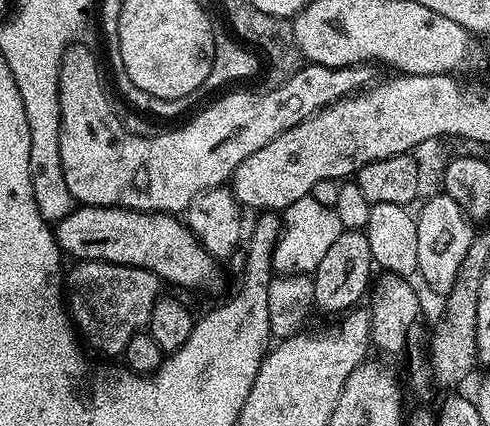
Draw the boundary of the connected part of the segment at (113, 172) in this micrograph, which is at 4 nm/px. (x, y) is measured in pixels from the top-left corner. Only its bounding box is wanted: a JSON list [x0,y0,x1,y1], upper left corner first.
[57,43,375,214]

